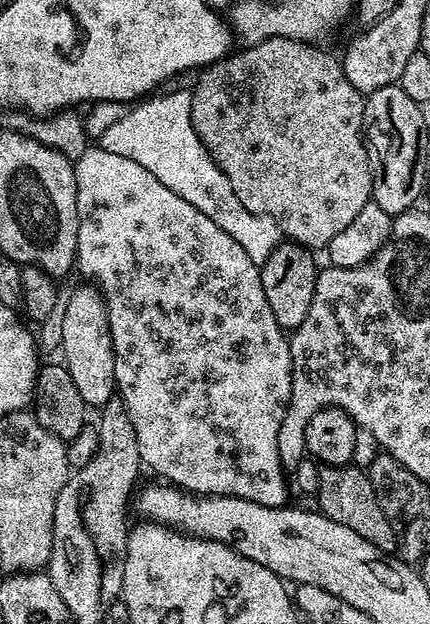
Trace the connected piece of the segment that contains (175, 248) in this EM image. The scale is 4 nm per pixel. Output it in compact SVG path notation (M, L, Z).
M93 144L73 162L73 171L75 172L75 184L77 185L77 260L75 266L78 271L81 269L81 274L85 277L82 279L92 280L97 289L100 290L101 295L105 297L105 307L109 317L109 331L113 341L113 355L115 356L116 393L123 400L127 408L127 414L131 416L131 424L135 424L135 440L139 440L139 456L142 463L148 469L150 466L161 477L158 479L164 480L166 483L192 495L242 498L243 500L257 502L260 506L286 505L290 501L290 487L287 485L287 472L281 467L281 461L279 460L279 424L283 424L283 416L289 407L293 365L291 364L291 352L289 351L289 340L286 331L282 330L275 320L275 312L271 312L271 304L267 304L267 292L263 292L258 263L253 262L251 256L247 256L247 252L243 252L243 248L239 248L239 244L235 244L235 240L231 240L231 236L227 236L227 232L223 232L223 228L219 228L219 224L215 224L215 220L211 220L211 216L203 216L203 212L199 212L199 208L187 204L187 200L183 200L183 196L175 196L175 192L171 192L171 188L167 188L167 184L155 180L155 176L151 176L151 172L147 172L147 168L135 164L135 160L127 160L123 156L118 156L115 152L107 152L99 144Z

